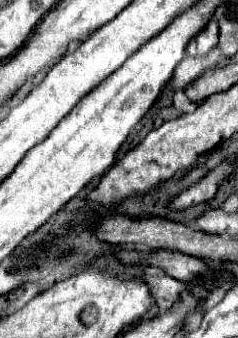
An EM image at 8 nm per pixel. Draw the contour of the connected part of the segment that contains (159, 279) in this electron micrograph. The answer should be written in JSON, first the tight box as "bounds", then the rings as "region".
{"bounds":[139,273,187,311],"region":[[[143,273],[139,279],[145,281],[145,285],[149,285],[153,301],[159,307],[159,311],[171,309],[179,301],[181,291],[187,289],[185,283],[181,283],[181,281],[177,281],[177,279],[169,277],[169,275],[149,275],[149,273]]]}

